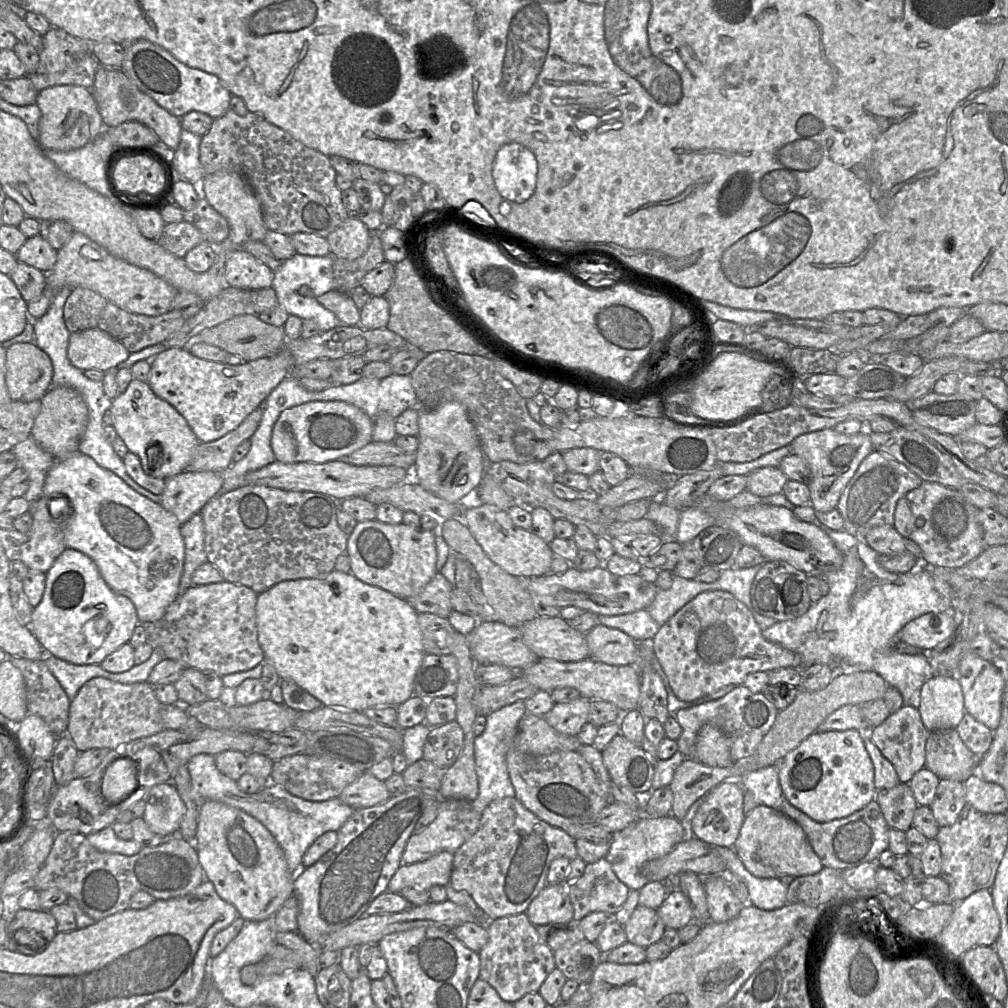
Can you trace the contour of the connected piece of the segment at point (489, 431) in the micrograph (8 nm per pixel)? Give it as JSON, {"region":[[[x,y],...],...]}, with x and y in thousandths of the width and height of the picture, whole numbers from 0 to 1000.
{"region":[[[434,348],[423,351],[419,357],[414,361],[413,365],[408,369],[407,371],[409,382],[412,387],[416,403],[415,405],[432,405],[441,399],[445,398],[453,398],[462,407],[462,410],[468,419],[476,438],[477,446],[482,454],[482,465],[484,459],[491,459],[496,457],[508,457],[514,460],[521,460],[521,459],[527,459],[532,457],[539,457],[543,452],[548,450],[547,444],[545,443],[545,438],[550,434],[550,427],[546,424],[543,424],[540,422],[537,418],[537,420],[532,419],[529,417],[524,409],[524,406],[522,404],[522,396],[519,395],[514,388],[512,387],[511,383],[502,375],[500,375],[492,366],[490,363],[490,360],[478,353],[474,352],[464,352],[464,351],[457,351],[449,348]]]}

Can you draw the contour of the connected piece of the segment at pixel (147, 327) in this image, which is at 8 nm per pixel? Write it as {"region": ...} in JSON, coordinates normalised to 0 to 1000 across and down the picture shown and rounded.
{"region":[[[83,285],[71,286],[63,303],[63,319],[69,330],[96,325],[106,329],[121,340],[129,349],[138,349],[143,345],[164,339],[177,329],[185,316],[177,308],[169,308],[156,313],[146,313],[126,310],[99,292]]]}

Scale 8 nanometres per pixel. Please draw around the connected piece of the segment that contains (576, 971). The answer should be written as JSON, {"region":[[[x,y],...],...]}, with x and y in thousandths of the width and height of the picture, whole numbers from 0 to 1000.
{"region":[[[581,933],[550,943],[552,960],[557,962],[563,971],[574,975],[585,974],[600,947],[590,936]]]}

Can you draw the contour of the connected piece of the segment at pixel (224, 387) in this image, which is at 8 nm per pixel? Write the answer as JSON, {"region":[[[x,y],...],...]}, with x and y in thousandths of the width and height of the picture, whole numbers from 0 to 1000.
{"region":[[[166,345],[152,354],[149,362],[146,380],[153,391],[167,399],[181,412],[197,439],[205,439],[233,427],[246,412],[259,403],[270,387],[289,371],[292,356],[286,346],[281,345],[271,353],[229,362],[195,355],[186,345]]]}

